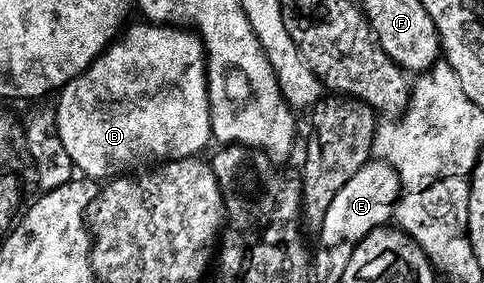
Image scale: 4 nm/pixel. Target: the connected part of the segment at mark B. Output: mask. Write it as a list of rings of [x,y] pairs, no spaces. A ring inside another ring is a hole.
[[[131,23],[101,56],[79,76],[69,80],[56,96],[58,128],[64,150],[73,167],[95,182],[105,182],[167,160],[197,157],[201,153],[198,151],[212,140],[206,48],[201,36],[186,26],[141,23]]]

